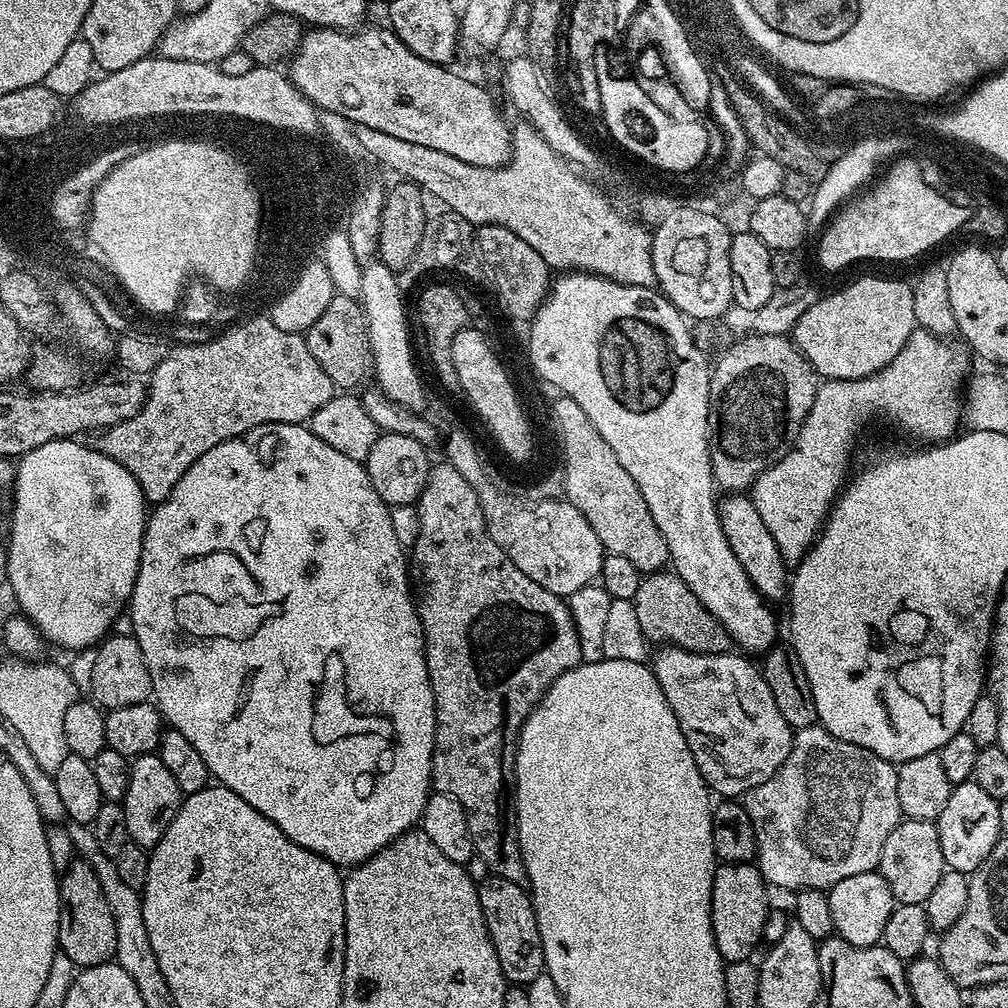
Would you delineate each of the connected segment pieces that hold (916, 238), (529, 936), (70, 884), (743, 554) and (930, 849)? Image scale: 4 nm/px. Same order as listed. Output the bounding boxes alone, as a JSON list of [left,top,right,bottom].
[[816,158,970,272],[478,874,544,986],[58,858,116,969],[718,495,790,601],[879,819,946,904]]

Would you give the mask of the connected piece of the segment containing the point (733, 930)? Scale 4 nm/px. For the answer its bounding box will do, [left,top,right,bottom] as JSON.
[710,863,770,962]

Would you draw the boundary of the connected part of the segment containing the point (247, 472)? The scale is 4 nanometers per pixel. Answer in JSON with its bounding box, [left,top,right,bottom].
[130,424,436,866]

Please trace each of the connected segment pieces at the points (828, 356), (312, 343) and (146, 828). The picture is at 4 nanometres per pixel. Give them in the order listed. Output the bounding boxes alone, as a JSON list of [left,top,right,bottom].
[[790,276,917,380],[303,295,370,390],[122,754,182,850]]

